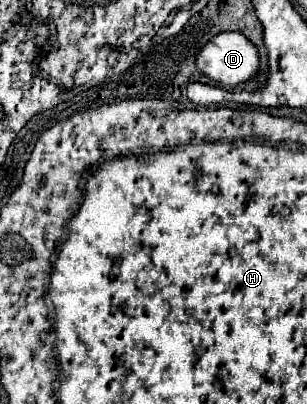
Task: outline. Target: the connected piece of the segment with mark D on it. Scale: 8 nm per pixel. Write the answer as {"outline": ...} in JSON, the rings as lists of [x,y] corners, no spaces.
{"outline":[[[223,32],[199,50],[195,66],[215,82],[237,86],[259,70],[259,52],[241,32]]]}

